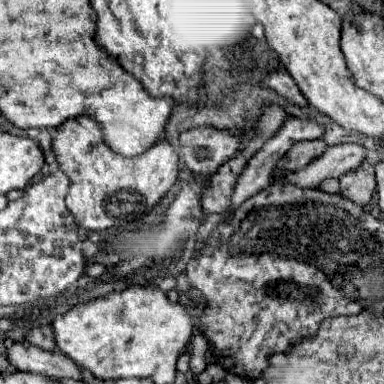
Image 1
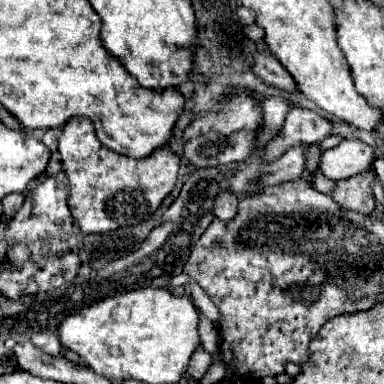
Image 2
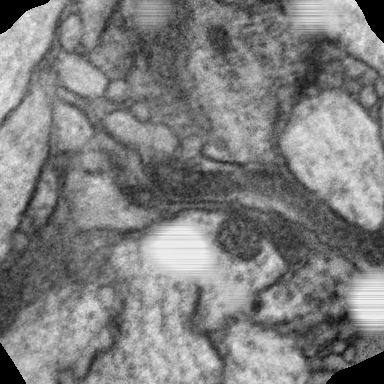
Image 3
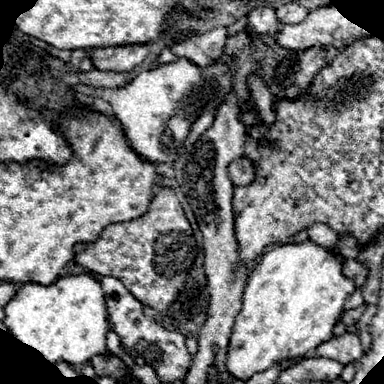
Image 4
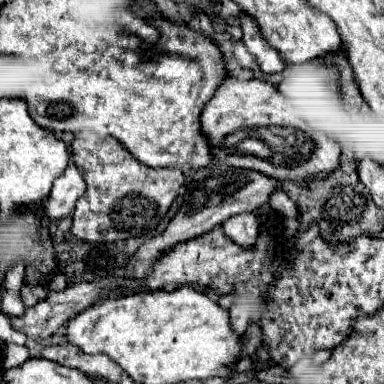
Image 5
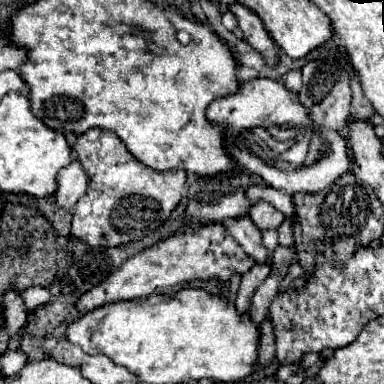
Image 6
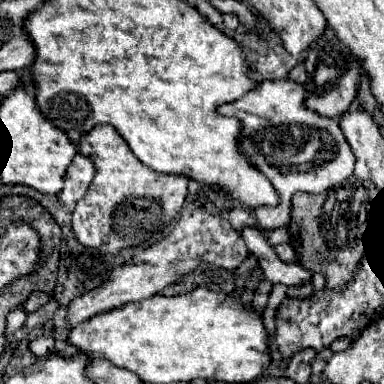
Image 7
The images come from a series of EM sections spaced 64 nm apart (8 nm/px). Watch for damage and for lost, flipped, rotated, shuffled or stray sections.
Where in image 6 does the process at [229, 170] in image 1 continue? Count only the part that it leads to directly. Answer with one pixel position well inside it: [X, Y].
[243, 228]

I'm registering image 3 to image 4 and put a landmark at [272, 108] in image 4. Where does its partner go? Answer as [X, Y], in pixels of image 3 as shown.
[147, 85]

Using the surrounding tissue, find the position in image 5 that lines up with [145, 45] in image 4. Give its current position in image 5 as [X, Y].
[286, 70]

